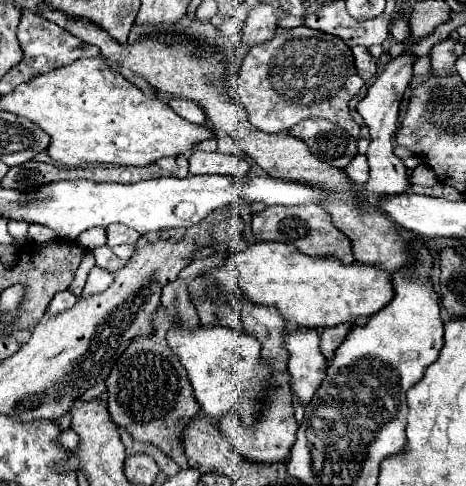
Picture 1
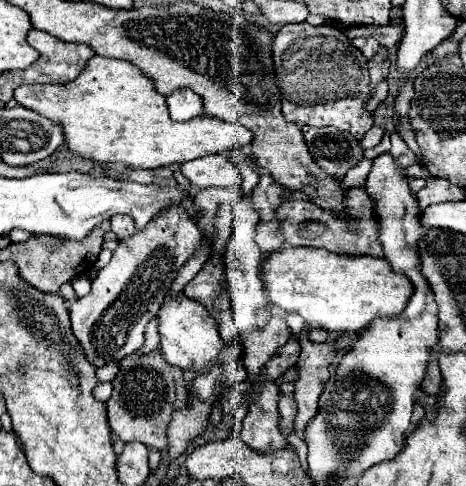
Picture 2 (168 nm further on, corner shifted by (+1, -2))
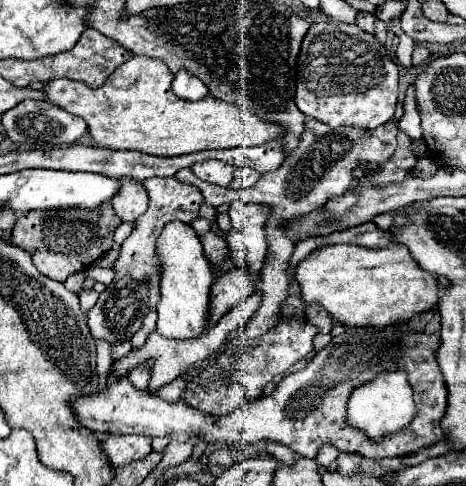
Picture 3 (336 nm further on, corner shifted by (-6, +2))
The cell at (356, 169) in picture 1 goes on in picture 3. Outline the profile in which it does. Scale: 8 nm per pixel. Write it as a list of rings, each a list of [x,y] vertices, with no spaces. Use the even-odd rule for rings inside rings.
[[[411,84],[404,100],[405,112],[398,122],[399,131],[405,132],[411,139],[422,139],[421,119],[416,110],[415,87]]]

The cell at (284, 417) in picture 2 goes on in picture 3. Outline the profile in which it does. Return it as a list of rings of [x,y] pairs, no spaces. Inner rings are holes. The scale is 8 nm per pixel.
[[[389,324],[387,328],[349,328],[347,332],[335,336],[327,348],[323,348],[303,370],[283,376],[275,390],[269,396],[261,396],[255,402],[247,402],[241,404],[239,408],[235,408],[235,412],[229,412],[227,416],[213,416],[213,414],[205,414],[199,412],[191,406],[185,406],[183,402],[165,402],[159,400],[159,396],[151,396],[151,392],[147,390],[137,390],[127,376],[119,378],[117,382],[105,386],[99,392],[93,392],[89,396],[79,396],[71,400],[71,408],[75,410],[75,416],[79,420],[79,424],[83,424],[85,428],[89,428],[91,432],[97,434],[141,434],[141,436],[167,436],[171,440],[179,440],[179,442],[209,442],[209,444],[217,444],[217,446],[233,446],[239,442],[245,444],[255,444],[255,442],[275,442],[275,444],[283,444],[287,448],[291,448],[295,452],[295,456],[305,456],[305,458],[315,458],[319,448],[325,444],[331,444],[343,452],[349,454],[359,454],[365,458],[395,458],[395,456],[407,456],[411,452],[417,452],[419,448],[425,446],[433,446],[443,438],[443,430],[439,426],[445,408],[447,408],[447,386],[443,384],[443,376],[439,370],[439,364],[435,360],[435,352],[441,344],[439,334],[427,334],[427,332],[415,332],[405,324]],[[403,370],[407,372],[407,380],[413,388],[413,396],[415,396],[415,406],[417,406],[417,414],[413,416],[413,422],[407,426],[407,430],[403,432],[395,432],[391,436],[383,436],[383,440],[375,442],[371,440],[365,432],[359,432],[359,428],[351,428],[345,424],[347,418],[347,400],[351,396],[351,392],[355,388],[359,388],[359,384],[363,382],[371,382],[373,376],[381,374],[381,372],[397,372]]]

